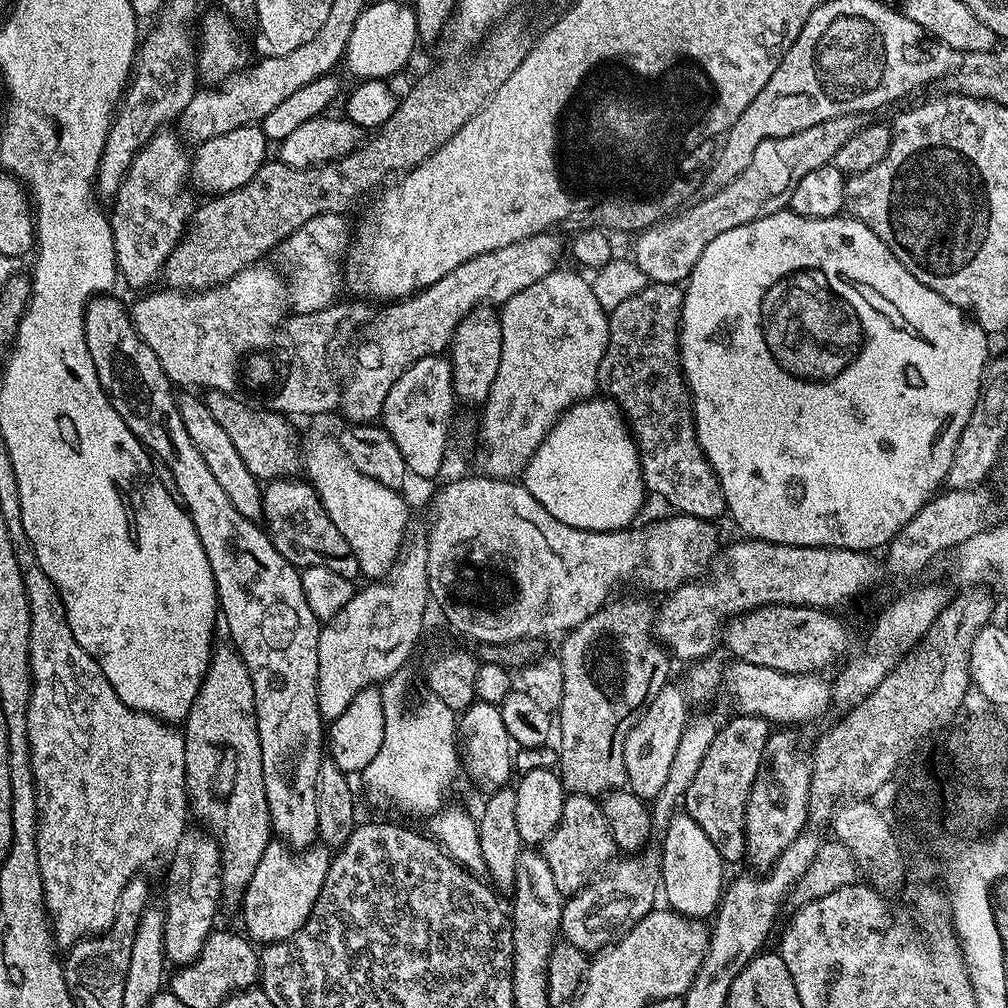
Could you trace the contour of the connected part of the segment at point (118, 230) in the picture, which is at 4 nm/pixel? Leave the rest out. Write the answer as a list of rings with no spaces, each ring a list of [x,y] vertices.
[[[159,131],[142,146],[110,204],[116,267],[123,283],[125,280],[132,288],[147,289],[152,286],[147,284],[161,279],[164,264],[179,246],[193,219],[193,193],[187,192],[190,152],[185,141],[175,131],[170,131]]]

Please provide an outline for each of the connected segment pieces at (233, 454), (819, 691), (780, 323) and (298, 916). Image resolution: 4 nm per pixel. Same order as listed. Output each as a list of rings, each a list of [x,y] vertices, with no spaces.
[[[180,390],[175,393],[178,414],[182,414],[182,423],[186,425],[186,434],[194,442],[198,454],[202,454],[206,466],[210,466],[210,471],[214,474],[214,479],[226,490],[230,502],[234,502],[238,514],[242,514],[247,520],[259,521],[264,510],[264,497],[262,495],[261,481],[257,480],[250,470],[246,470],[246,462],[238,458],[238,450],[234,450],[234,442],[230,442],[230,437],[218,422],[210,415],[210,410],[204,405],[203,399],[195,391]]]
[[[732,662],[728,668],[728,692],[736,703],[737,713],[760,716],[776,726],[796,726],[792,724],[806,719],[807,716],[822,715],[832,696],[834,697],[829,681],[827,684],[819,678],[816,674],[792,676],[789,672],[770,670],[766,666]]]
[[[785,210],[770,214],[766,218],[758,218],[754,222],[746,222],[746,226],[734,226],[734,230],[718,234],[718,238],[714,238],[714,242],[710,242],[710,246],[702,250],[702,258],[698,258],[694,270],[688,275],[683,294],[684,305],[680,311],[680,366],[684,380],[688,383],[688,391],[692,394],[692,417],[696,420],[696,437],[722,486],[722,494],[728,503],[727,515],[729,517],[732,515],[733,522],[744,531],[741,533],[754,540],[765,540],[786,546],[845,548],[855,552],[872,552],[877,550],[876,548],[883,549],[891,544],[892,539],[902,530],[902,526],[906,526],[906,522],[910,522],[910,518],[914,518],[914,514],[918,514],[918,510],[922,510],[922,506],[926,506],[947,481],[948,471],[954,462],[954,450],[958,446],[958,438],[962,438],[962,430],[966,430],[966,422],[970,422],[970,414],[974,414],[974,406],[980,397],[980,385],[984,383],[984,369],[988,367],[990,359],[989,333],[982,331],[969,313],[946,302],[942,294],[930,290],[930,286],[922,286],[922,282],[918,282],[918,278],[914,278],[914,274],[910,274],[910,270],[906,270],[906,266],[898,262],[898,258],[894,258],[890,246],[886,246],[886,242],[882,242],[882,238],[878,238],[878,234],[874,234],[870,226],[847,214],[830,218],[806,218],[794,211]]]
[[[274,838],[266,846],[254,875],[250,877],[250,886],[246,886],[242,909],[244,908],[244,928],[249,940],[260,946],[277,944],[289,940],[310,918],[314,902],[326,882],[326,874],[332,865],[333,853],[324,846],[311,848],[289,848],[283,840]]]

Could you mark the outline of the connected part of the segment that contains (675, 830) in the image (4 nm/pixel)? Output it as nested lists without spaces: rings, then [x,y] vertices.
[[[683,810],[672,813],[662,836],[664,836],[664,848],[659,849],[660,883],[663,899],[664,896],[668,899],[667,907],[682,916],[711,917],[726,887],[726,879],[724,880],[726,862],[718,854],[714,842],[706,838],[706,830],[702,830],[702,826],[698,826],[698,822],[694,822],[694,818],[690,818]]]

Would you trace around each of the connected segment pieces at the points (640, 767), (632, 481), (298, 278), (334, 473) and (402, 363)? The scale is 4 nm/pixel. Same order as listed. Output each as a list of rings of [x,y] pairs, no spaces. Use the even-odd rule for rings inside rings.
[[[664,684],[662,690],[654,696],[650,706],[643,712],[642,718],[626,736],[624,757],[628,775],[627,787],[645,802],[655,800],[662,786],[666,786],[666,778],[670,778],[670,765],[674,763],[674,754],[678,751],[682,730],[690,719],[688,700],[683,690],[674,684]]]
[[[589,398],[572,405],[524,465],[524,487],[566,526],[591,532],[627,528],[644,504],[640,454],[623,412],[613,400]]]
[[[338,212],[318,214],[303,226],[298,226],[278,245],[279,271],[288,286],[288,302],[293,313],[314,314],[314,310],[337,303],[340,292],[340,251],[348,244],[348,224]]]
[[[316,436],[309,444],[305,443],[302,468],[305,473],[308,471],[307,483],[315,488],[316,495],[324,503],[330,522],[334,522],[342,538],[350,542],[350,550],[354,550],[354,558],[358,558],[360,576],[372,582],[385,579],[400,559],[409,531],[408,504],[400,497],[401,493],[374,482],[374,478],[366,478],[362,470],[354,470],[336,438],[327,440],[324,436]]]
[[[551,231],[539,232],[518,242],[510,242],[510,246],[478,254],[462,262],[462,266],[454,266],[450,274],[438,278],[438,282],[426,286],[421,292],[413,292],[385,307],[388,309],[367,325],[368,333],[356,348],[352,381],[343,385],[339,411],[344,412],[345,421],[348,424],[379,421],[390,386],[394,386],[414,362],[441,355],[451,345],[454,330],[466,314],[481,306],[503,306],[511,296],[518,294],[518,290],[526,290],[526,286],[534,286],[538,278],[546,278],[546,274],[557,271],[559,264],[556,263],[563,252],[565,255],[566,248],[560,245],[558,237],[552,235]]]

